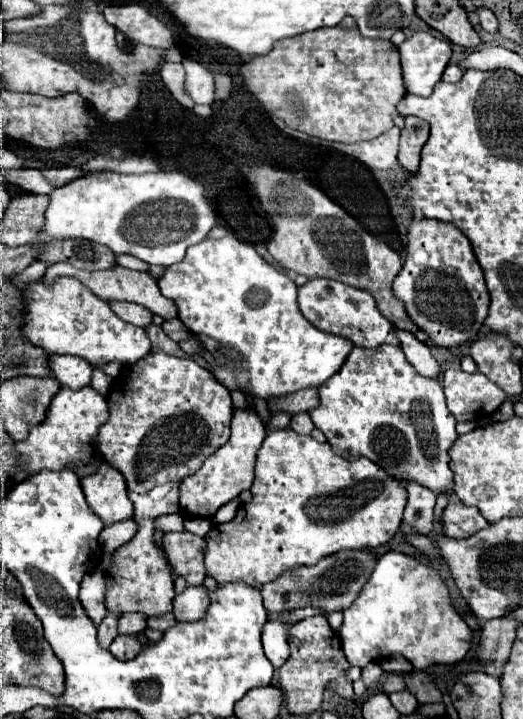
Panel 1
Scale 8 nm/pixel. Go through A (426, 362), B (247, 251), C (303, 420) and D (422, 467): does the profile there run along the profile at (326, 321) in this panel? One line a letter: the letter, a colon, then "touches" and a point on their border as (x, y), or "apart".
A: touches (397, 337)
B: touches (316, 327)
C: apart
D: touches (376, 347)

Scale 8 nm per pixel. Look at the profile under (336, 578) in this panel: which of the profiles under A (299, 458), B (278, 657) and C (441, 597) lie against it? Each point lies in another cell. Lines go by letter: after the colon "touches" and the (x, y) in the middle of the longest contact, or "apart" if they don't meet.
A: touches (316, 562)
B: touches (305, 607)
C: touches (362, 586)

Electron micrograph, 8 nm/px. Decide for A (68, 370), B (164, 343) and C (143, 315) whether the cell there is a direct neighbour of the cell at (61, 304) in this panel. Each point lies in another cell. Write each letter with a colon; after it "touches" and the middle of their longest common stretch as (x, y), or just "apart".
A: touches (74, 355)
B: touches (148, 337)
C: touches (122, 318)

